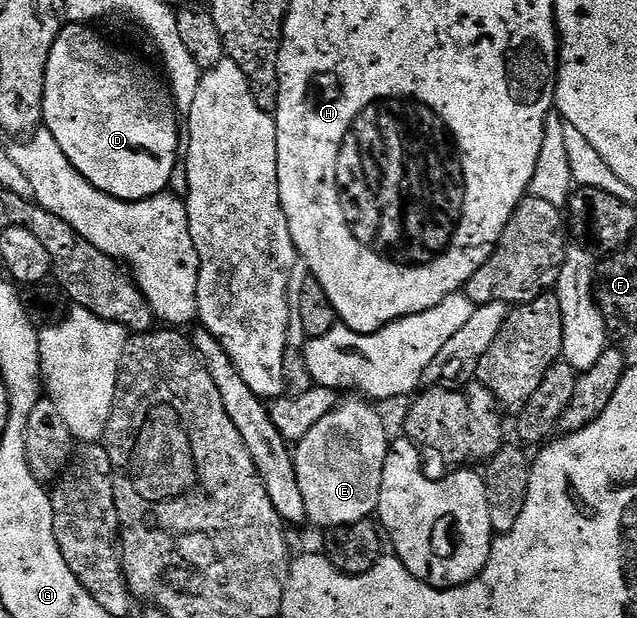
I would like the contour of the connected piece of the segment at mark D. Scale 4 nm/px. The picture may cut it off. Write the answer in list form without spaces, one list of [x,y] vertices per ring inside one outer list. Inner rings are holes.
[[[70,22],[63,25],[48,56],[42,113],[44,127],[56,138],[72,167],[100,192],[130,202],[154,197],[170,186],[170,177],[180,166],[180,115],[167,83],[163,79],[162,82],[128,51],[105,42],[94,28],[81,22]]]

